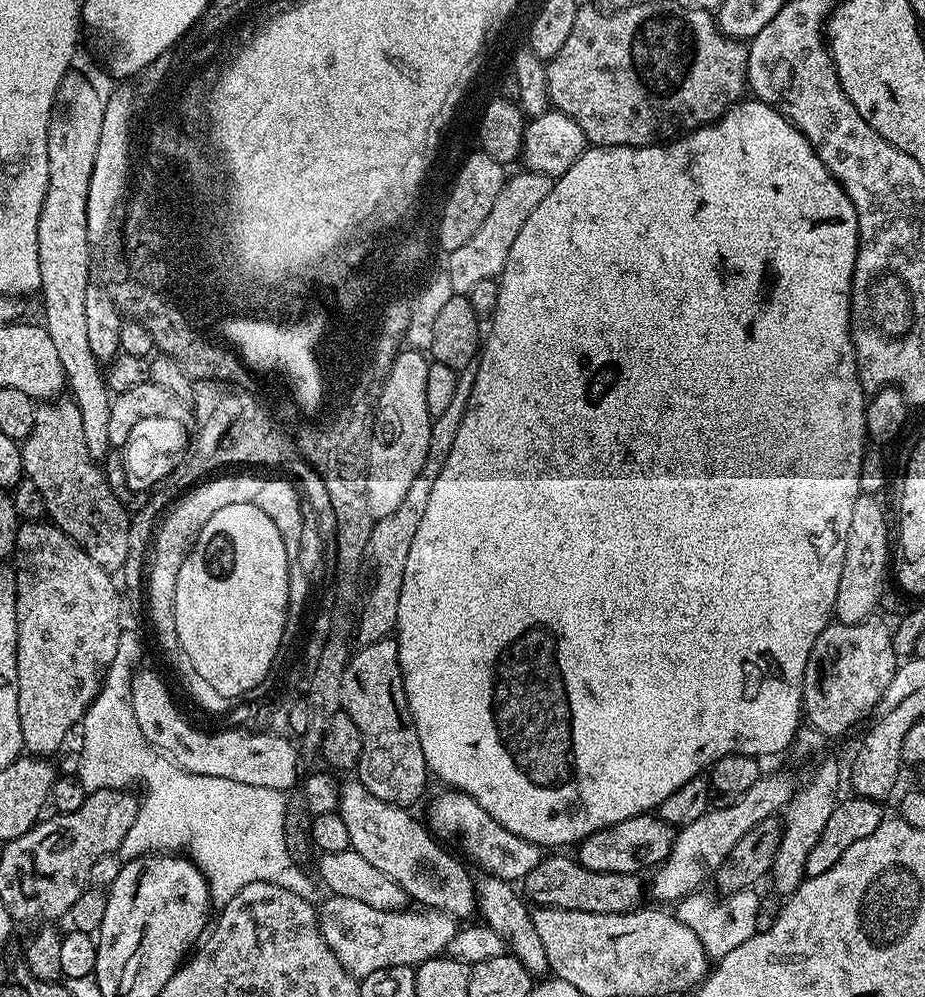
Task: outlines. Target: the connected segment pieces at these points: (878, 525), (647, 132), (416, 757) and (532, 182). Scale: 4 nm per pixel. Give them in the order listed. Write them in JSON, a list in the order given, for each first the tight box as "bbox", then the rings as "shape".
[{"bbox":[835,494,888,624],"shape":[[[861,494],[854,502],[850,534],[846,534],[846,558],[842,579],[838,581],[835,619],[842,624],[860,624],[869,619],[880,604],[884,592],[884,575],[888,572],[888,516],[872,494]]]},{"bbox":[547,2,748,148],"shape":[[[587,2],[581,3],[578,14],[574,18],[574,27],[570,30],[570,38],[566,38],[566,46],[558,50],[558,54],[547,61],[548,89],[552,98],[551,107],[557,112],[566,114],[582,126],[582,134],[589,145],[598,148],[647,148],[650,144],[671,141],[681,133],[693,132],[719,120],[733,104],[745,95],[748,83],[748,44],[743,39],[732,39],[725,36],[717,27],[717,17],[711,11],[702,8],[672,12],[669,16],[652,16],[648,8],[624,8],[621,12],[603,12]]]},{"bbox":[341,638,430,806],"shape":[[[389,638],[370,642],[357,647],[349,655],[348,664],[342,674],[341,706],[343,712],[358,726],[358,734],[362,734],[362,754],[354,772],[374,798],[382,798],[382,802],[412,806],[412,803],[424,792],[424,787],[430,781],[428,763],[422,754],[422,742],[418,742],[416,719],[408,709],[408,699],[404,689],[402,670],[398,662],[398,646],[395,639]]]},{"bbox":[446,170,555,294],"shape":[[[527,170],[521,173],[521,176],[512,174],[507,177],[488,216],[477,232],[464,245],[447,253],[446,273],[450,278],[453,293],[468,294],[471,288],[477,286],[483,279],[496,280],[499,277],[506,262],[506,254],[510,254],[510,246],[518,238],[518,230],[522,228],[531,211],[542,202],[542,198],[549,196],[555,184],[553,177],[548,175]]]}]

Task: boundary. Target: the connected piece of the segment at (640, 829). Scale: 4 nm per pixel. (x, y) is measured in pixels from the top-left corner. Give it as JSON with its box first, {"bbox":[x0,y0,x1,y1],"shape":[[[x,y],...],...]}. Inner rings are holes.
{"bbox":[578,814,677,874],"shape":[[[645,814],[626,818],[609,828],[590,834],[578,845],[578,862],[586,870],[595,872],[613,872],[614,874],[643,873],[643,868],[649,870],[667,860],[676,841],[677,829],[667,824],[658,814]]]}

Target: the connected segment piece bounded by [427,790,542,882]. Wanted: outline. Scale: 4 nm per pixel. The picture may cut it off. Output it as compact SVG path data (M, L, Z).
M444 790L444 793L429 806L428 820L431 831L441 837L460 832L465 854L481 868L481 873L496 876L499 880L522 882L526 874L530 874L530 870L534 870L534 866L538 866L542 859L539 844L526 838L518 838L518 834L510 834L506 826L494 822L494 818L490 818L490 814L486 814L486 810L482 810L482 806L478 806L478 802L474 802L474 798L470 798L465 792Z

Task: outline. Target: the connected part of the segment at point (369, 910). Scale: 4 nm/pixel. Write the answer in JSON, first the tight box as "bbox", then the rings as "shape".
{"bbox":[318,895,458,978],"shape":[[[329,895],[328,901],[318,912],[318,923],[320,932],[325,942],[334,950],[338,962],[342,962],[351,976],[363,978],[374,974],[374,970],[389,968],[395,964],[411,964],[413,966],[434,959],[447,949],[448,943],[454,938],[458,931],[458,920],[455,916],[448,916],[444,912],[431,910],[401,910],[398,912],[387,912],[386,910],[374,910],[374,906],[366,906],[366,902],[358,902],[355,898],[342,898],[341,896]]]}

